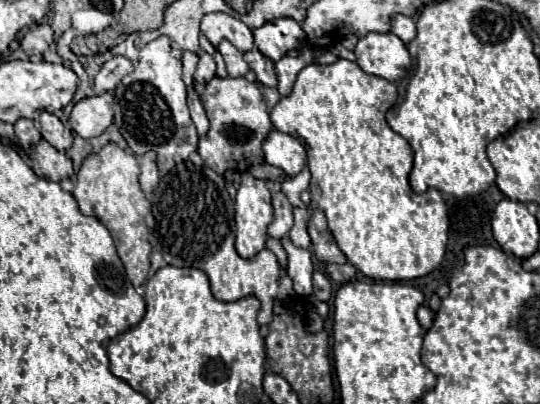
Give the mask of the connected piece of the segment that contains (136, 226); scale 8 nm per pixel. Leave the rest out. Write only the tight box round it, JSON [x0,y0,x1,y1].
[72,143,152,287]

